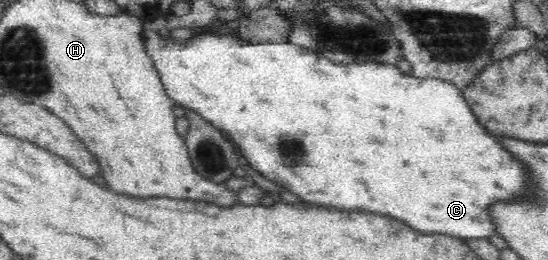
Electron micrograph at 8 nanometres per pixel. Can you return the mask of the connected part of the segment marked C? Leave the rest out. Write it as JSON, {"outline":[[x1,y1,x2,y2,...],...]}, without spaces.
{"outline":[[142,29,142,40,146,52,152,59,153,66,160,72,165,84,167,95,173,106,185,108,199,114,223,135,230,138,230,142,238,149,239,156,245,158,250,168,259,172,272,182,280,184,286,190,300,196,305,203,347,212,368,212,376,215,390,216,400,219,420,232,438,233,463,240,476,236,490,236,495,234,491,218,486,214,486,206,498,198,512,198,518,196,524,182,522,166,500,148,500,144,486,136,484,128,476,122,472,109,458,88,443,80,416,80,414,76,402,74,398,68,390,68,386,64,352,64,352,66,336,66,330,60,310,54,308,50,297,44,286,41,281,43,246,43,240,35,218,35,213,33,194,33,188,40,180,41,174,37,162,36,154,29]]}

